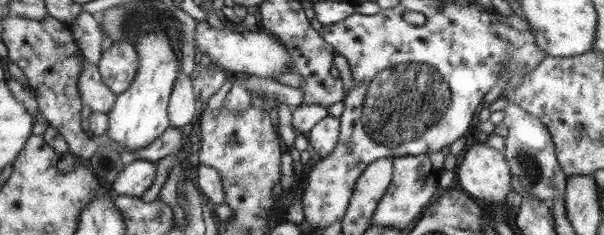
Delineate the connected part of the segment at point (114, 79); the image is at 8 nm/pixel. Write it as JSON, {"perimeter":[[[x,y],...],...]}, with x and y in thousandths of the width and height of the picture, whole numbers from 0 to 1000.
{"perimeter":[[[194,174],[171,204],[161,268],[169,353],[194,409],[209,387],[230,281],[224,204],[209,174]]]}

